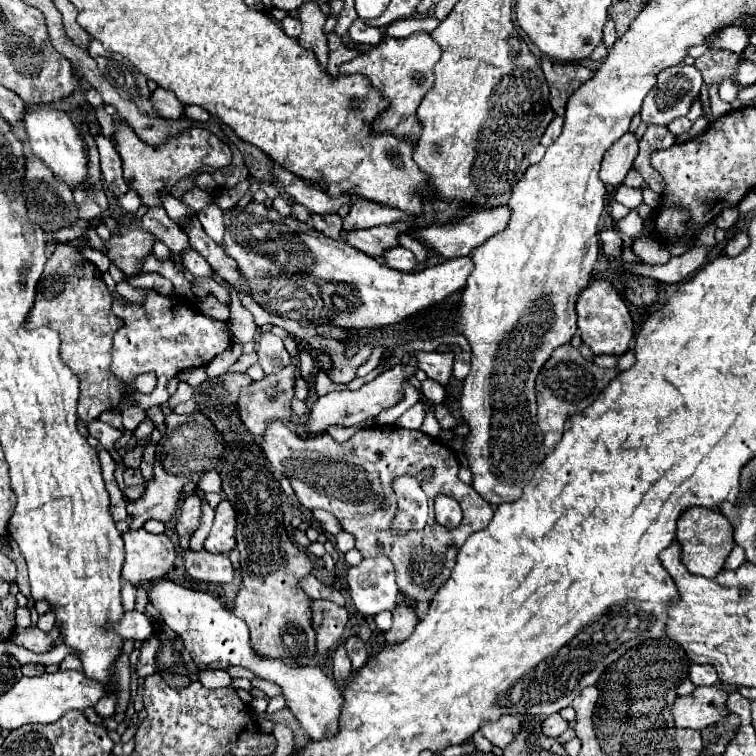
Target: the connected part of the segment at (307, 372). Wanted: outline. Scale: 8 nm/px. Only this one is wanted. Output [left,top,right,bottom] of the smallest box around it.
[300,351,316,381]

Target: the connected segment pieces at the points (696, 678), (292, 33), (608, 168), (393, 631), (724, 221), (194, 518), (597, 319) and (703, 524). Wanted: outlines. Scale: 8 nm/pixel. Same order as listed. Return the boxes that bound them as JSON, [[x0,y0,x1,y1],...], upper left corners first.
[[690,665,718,685],[282,17,302,39],[600,133,638,185],[384,601,418,645],[714,207,739,229],[176,495,200,537],[578,281,634,355],[676,507,734,577]]

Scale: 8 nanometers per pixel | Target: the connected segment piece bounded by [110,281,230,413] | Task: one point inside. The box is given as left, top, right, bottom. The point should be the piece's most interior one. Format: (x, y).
(162, 335)

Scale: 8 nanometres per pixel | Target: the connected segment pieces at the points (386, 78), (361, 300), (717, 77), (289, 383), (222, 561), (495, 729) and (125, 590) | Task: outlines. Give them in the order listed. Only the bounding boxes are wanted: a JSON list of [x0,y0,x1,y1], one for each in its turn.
[[340,33,442,141],[224,203,472,329],[694,47,740,85],[238,357,298,439],[184,551,234,583],[480,715,520,747],[122,583,136,611]]

